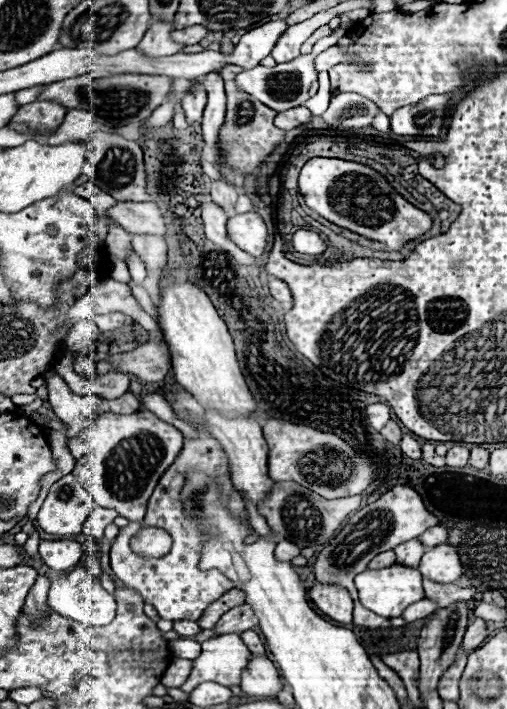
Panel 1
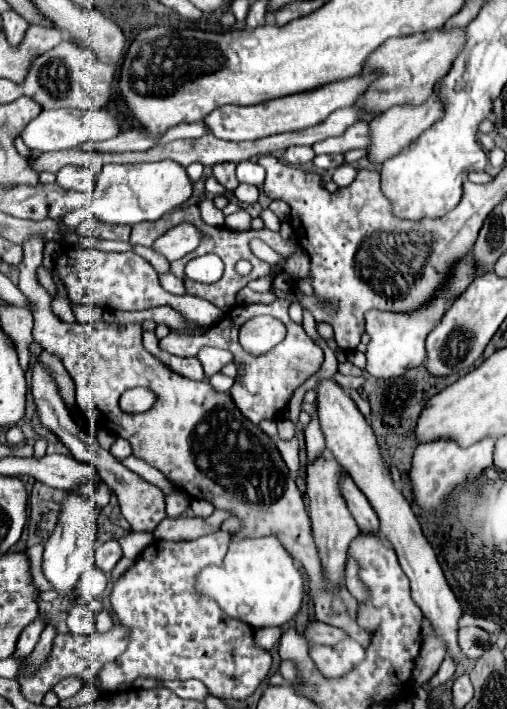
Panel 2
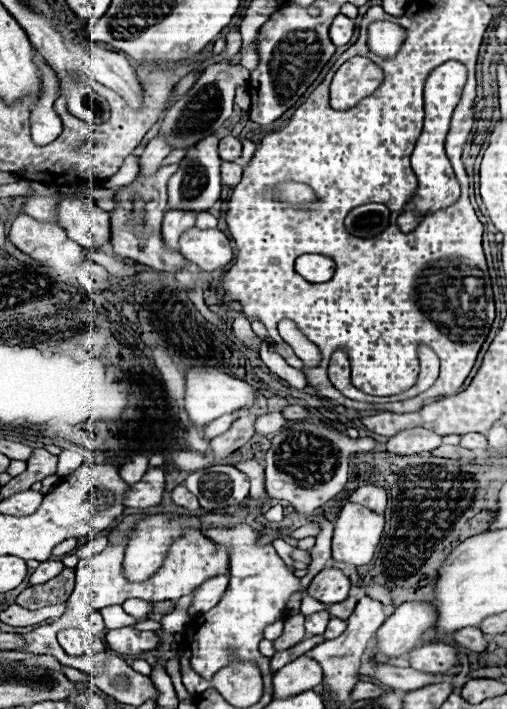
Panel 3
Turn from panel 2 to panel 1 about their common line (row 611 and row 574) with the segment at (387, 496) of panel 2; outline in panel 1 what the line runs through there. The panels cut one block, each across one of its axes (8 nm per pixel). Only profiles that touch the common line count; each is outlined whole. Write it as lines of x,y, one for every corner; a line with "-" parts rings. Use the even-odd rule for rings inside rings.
440,544
440,546
434,546
432,550
426,550
418,570
422,578
428,578
440,584
452,584
462,576
460,558
456,550
448,544

